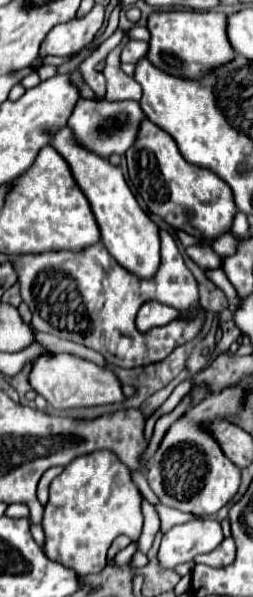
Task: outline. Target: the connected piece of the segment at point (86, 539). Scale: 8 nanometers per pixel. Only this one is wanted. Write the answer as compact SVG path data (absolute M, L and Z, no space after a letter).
M99 450L91 454L83 454L71 460L63 472L51 482L49 502L45 506L43 516L43 530L45 530L45 554L47 558L61 562L63 566L75 570L79 576L99 574L107 566L107 550L111 542L119 534L127 534L133 542L139 538L143 528L143 514L141 514L141 492L131 482L129 468L119 462L115 454L109 450Z

